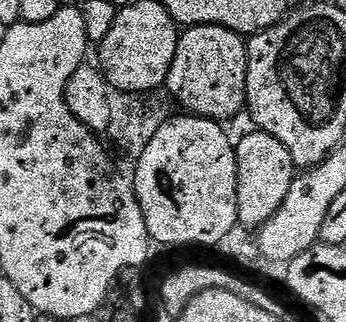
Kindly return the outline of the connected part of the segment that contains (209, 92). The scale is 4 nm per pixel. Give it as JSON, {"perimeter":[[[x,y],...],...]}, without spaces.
{"perimeter":[[[195,24],[178,35],[175,62],[171,62],[165,88],[186,113],[204,116],[207,120],[226,122],[247,108],[247,62],[249,49],[246,37],[214,24]]]}

